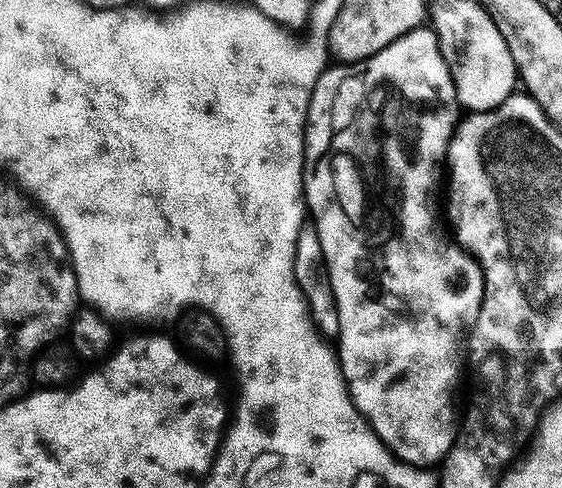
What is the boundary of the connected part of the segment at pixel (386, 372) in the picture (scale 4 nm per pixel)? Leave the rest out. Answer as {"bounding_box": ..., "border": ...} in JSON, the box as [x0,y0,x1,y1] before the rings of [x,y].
{"bounding_box":[303,27,485,467],"border":[[[422,27],[422,28],[419,28],[419,29],[412,29],[412,31],[411,31],[411,32],[410,32],[410,33],[404,33],[404,35],[403,35],[403,36],[401,36],[401,37],[400,37],[400,38],[399,38],[399,39],[395,39],[395,43],[391,43],[391,44],[390,44],[390,45],[388,45],[388,46],[387,46],[387,47],[383,47],[383,51],[379,51],[379,52],[378,52],[378,53],[376,53],[376,54],[375,54],[375,55],[371,55],[371,56],[370,56],[370,57],[367,57],[367,58],[365,58],[365,60],[364,60],[364,61],[354,61],[354,62],[352,62],[352,63],[333,63],[333,64],[330,64],[330,65],[329,65],[329,66],[328,66],[328,68],[326,68],[326,69],[325,69],[325,70],[324,70],[324,72],[322,72],[322,74],[321,74],[321,78],[320,78],[320,79],[319,79],[319,80],[318,80],[318,81],[317,81],[317,82],[316,82],[316,83],[315,83],[315,87],[314,87],[314,88],[313,88],[313,94],[312,94],[312,95],[311,95],[311,97],[310,97],[310,99],[309,99],[309,110],[308,110],[308,111],[307,111],[307,117],[306,117],[306,119],[305,119],[305,171],[304,171],[304,174],[303,174],[303,180],[304,180],[304,182],[305,182],[305,204],[306,204],[306,206],[307,206],[307,213],[308,213],[308,216],[309,216],[309,217],[310,217],[310,218],[311,218],[311,223],[312,223],[312,224],[313,224],[313,226],[315,226],[315,228],[316,228],[316,229],[317,229],[317,235],[318,235],[318,239],[319,239],[319,243],[320,243],[320,244],[321,244],[321,260],[322,260],[322,261],[324,261],[324,262],[325,262],[325,270],[326,270],[326,271],[327,271],[327,275],[328,275],[328,276],[329,276],[329,282],[330,282],[330,283],[331,283],[331,291],[332,291],[332,292],[333,292],[333,298],[334,298],[334,299],[335,299],[335,303],[336,303],[336,304],[337,304],[337,315],[338,315],[338,317],[339,317],[339,331],[338,331],[338,332],[337,332],[337,336],[336,336],[336,338],[335,338],[335,352],[336,352],[336,354],[337,354],[337,360],[338,360],[338,361],[340,361],[340,363],[341,363],[341,374],[342,374],[342,376],[344,376],[344,377],[345,377],[345,386],[346,386],[346,388],[348,388],[348,389],[349,389],[349,398],[350,398],[350,400],[352,400],[352,401],[353,401],[353,405],[354,405],[354,406],[355,406],[355,408],[356,408],[356,409],[357,409],[357,410],[358,410],[358,412],[360,412],[360,413],[361,413],[361,415],[362,415],[362,417],[364,417],[364,418],[365,418],[365,420],[366,420],[366,421],[368,421],[368,423],[369,423],[369,426],[370,426],[370,428],[372,428],[372,429],[373,429],[373,431],[374,431],[374,433],[376,433],[376,435],[377,435],[377,438],[378,438],[378,439],[379,439],[379,440],[380,440],[380,441],[381,441],[381,444],[382,444],[382,445],[384,445],[384,446],[385,446],[385,448],[386,448],[386,449],[388,449],[388,450],[389,450],[389,452],[390,452],[390,453],[392,453],[392,454],[393,454],[393,456],[394,456],[394,458],[396,458],[396,460],[398,460],[398,461],[400,461],[400,462],[402,462],[402,463],[404,463],[404,464],[407,464],[407,465],[415,465],[415,466],[418,466],[418,467],[437,467],[437,466],[440,466],[440,464],[441,464],[441,462],[442,462],[442,461],[444,461],[444,459],[445,459],[445,457],[446,457],[446,455],[448,455],[448,454],[449,454],[449,448],[450,448],[450,447],[451,447],[451,446],[453,446],[453,439],[454,439],[454,437],[456,437],[456,436],[457,436],[457,431],[458,431],[458,428],[459,428],[459,413],[456,413],[456,411],[455,411],[455,410],[453,410],[453,392],[455,392],[455,391],[456,391],[456,389],[457,389],[457,384],[459,384],[459,383],[460,383],[460,381],[461,381],[461,368],[462,368],[462,369],[463,369],[463,370],[464,370],[464,369],[465,369],[465,368],[466,368],[466,365],[467,365],[467,342],[468,342],[468,339],[469,339],[469,334],[470,334],[470,332],[471,332],[471,330],[472,330],[472,328],[473,328],[473,324],[474,324],[474,323],[475,323],[475,319],[479,319],[479,307],[480,307],[480,306],[481,306],[481,300],[482,300],[482,299],[483,299],[483,287],[484,287],[484,286],[485,286],[485,280],[484,280],[484,279],[483,279],[483,277],[482,277],[482,275],[481,275],[481,269],[480,269],[480,267],[478,267],[478,266],[477,266],[477,261],[476,261],[476,260],[475,260],[475,259],[474,259],[474,258],[473,258],[473,255],[472,255],[472,253],[466,253],[466,252],[465,252],[465,250],[464,250],[464,249],[462,249],[462,248],[461,248],[461,246],[460,246],[460,245],[458,245],[458,244],[457,244],[457,242],[456,242],[456,240],[454,240],[454,238],[453,238],[453,237],[452,237],[452,236],[450,236],[450,234],[449,234],[449,233],[448,233],[448,232],[447,232],[447,229],[446,229],[446,226],[445,226],[445,225],[444,225],[444,224],[443,224],[443,221],[442,221],[442,225],[443,225],[443,226],[441,226],[441,221],[440,221],[440,219],[439,219],[439,218],[437,218],[437,209],[438,209],[438,213],[439,213],[439,201],[436,201],[436,199],[435,199],[435,198],[433,198],[433,196],[435,196],[435,195],[436,195],[436,193],[437,193],[437,180],[439,180],[439,179],[440,179],[440,177],[441,177],[441,180],[442,180],[442,177],[443,177],[443,166],[444,166],[444,165],[445,165],[445,164],[446,164],[446,161],[447,161],[447,148],[448,148],[448,146],[449,146],[449,140],[450,140],[450,138],[451,138],[451,137],[452,137],[452,135],[453,135],[453,130],[454,130],[454,129],[456,129],[456,127],[457,127],[457,123],[458,123],[458,120],[459,120],[459,106],[458,106],[458,103],[457,103],[457,92],[456,92],[456,91],[455,91],[455,87],[454,87],[454,86],[453,86],[453,75],[452,75],[452,73],[450,73],[450,72],[449,72],[449,64],[448,64],[448,63],[446,63],[446,61],[445,61],[445,60],[444,60],[444,59],[443,59],[443,55],[442,55],[442,54],[441,54],[441,48],[439,48],[439,47],[438,47],[438,45],[437,45],[437,35],[436,35],[436,33],[434,33],[434,32],[433,32],[433,30],[432,30],[432,28],[429,28],[429,27]]]}

